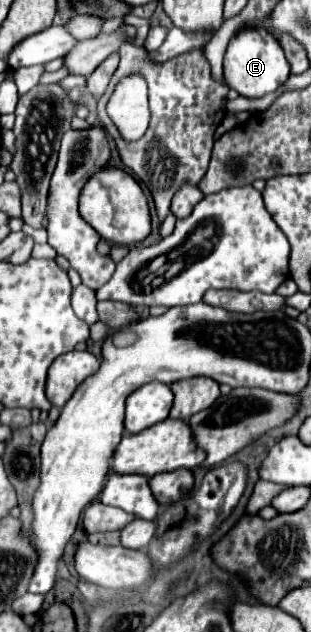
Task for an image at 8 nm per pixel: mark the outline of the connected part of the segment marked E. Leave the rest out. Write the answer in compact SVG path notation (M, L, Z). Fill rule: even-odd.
M243 28L231 38L227 46L223 74L229 88L233 88L237 94L245 98L261 98L269 92L275 92L289 78L289 66L283 48L267 30L263 32L261 28Z

